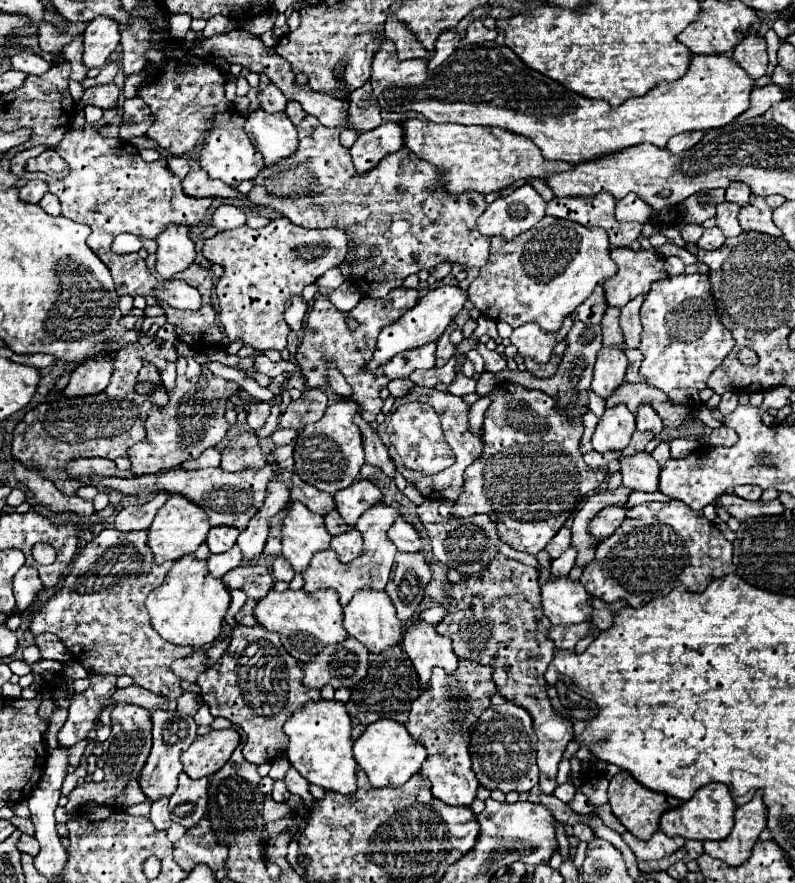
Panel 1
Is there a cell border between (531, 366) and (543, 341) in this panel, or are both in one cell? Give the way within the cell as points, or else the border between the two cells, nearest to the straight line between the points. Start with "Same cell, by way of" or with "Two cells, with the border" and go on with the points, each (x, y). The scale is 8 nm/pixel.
Two cells, with the border (524, 357), (530, 357), (532, 360), (535, 360), (539, 363), (546, 363), (548, 362), (548, 360), (550, 360), (553, 349), (560, 342), (565, 341)

